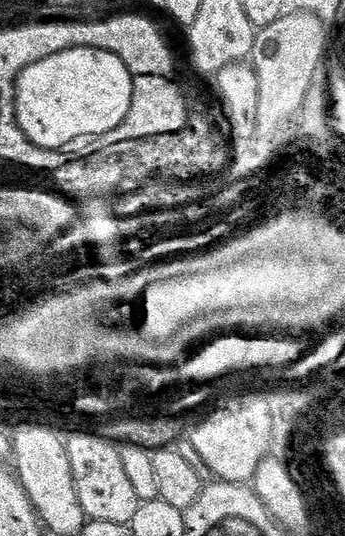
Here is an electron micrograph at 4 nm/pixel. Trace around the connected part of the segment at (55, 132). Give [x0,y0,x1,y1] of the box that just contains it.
[16,48,133,150]

